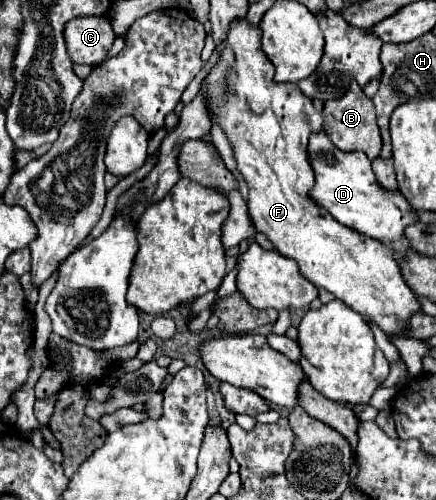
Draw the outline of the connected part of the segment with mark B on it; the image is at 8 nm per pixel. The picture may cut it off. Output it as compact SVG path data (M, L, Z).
M355 80L351 81L349 89L343 97L325 101L323 117L325 117L323 129L337 149L341 149L341 151L363 151L363 153L367 153L369 159L379 157L381 133L379 133L379 125L375 121L375 107L372 100L365 95Z

